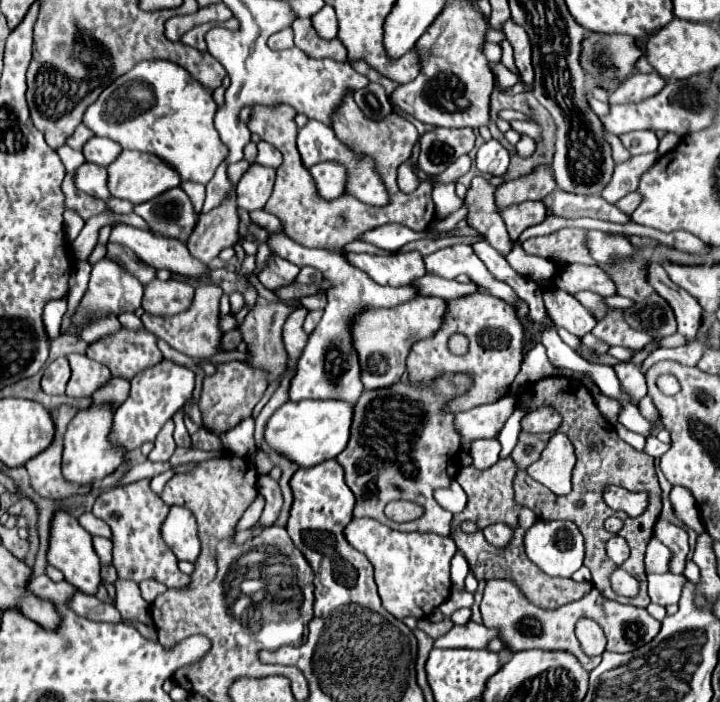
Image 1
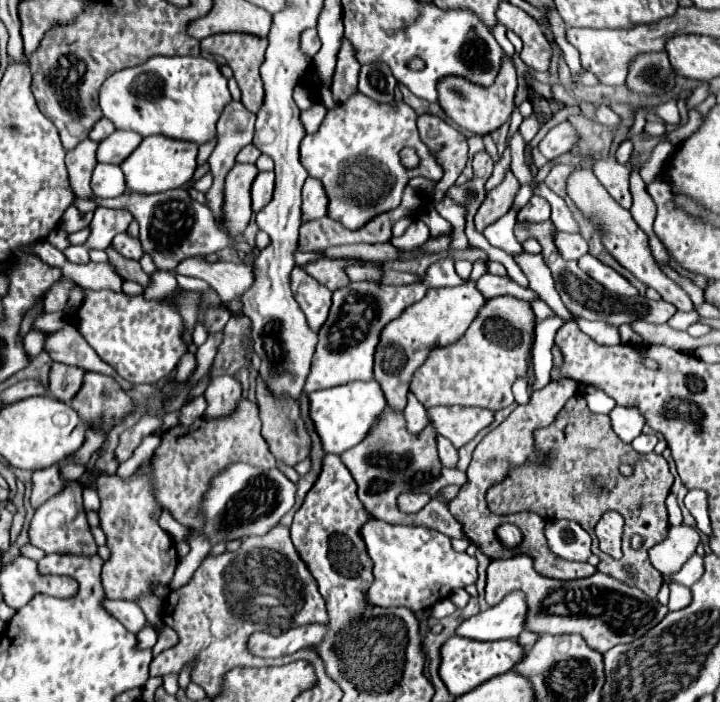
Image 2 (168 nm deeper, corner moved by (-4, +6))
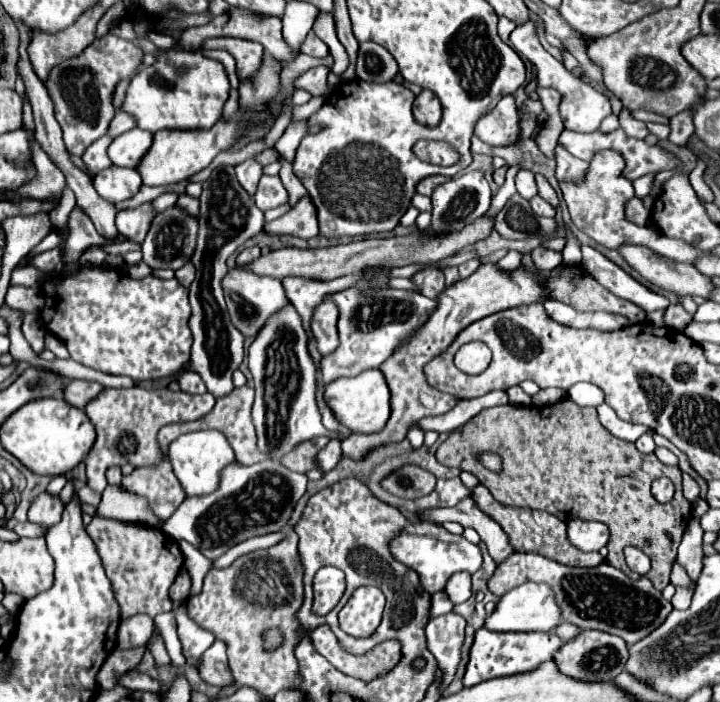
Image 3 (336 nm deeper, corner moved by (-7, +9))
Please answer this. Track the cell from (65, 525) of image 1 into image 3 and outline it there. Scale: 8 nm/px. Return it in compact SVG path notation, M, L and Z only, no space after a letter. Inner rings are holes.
M26 521L26 523L18 523L14 527L14 531L20 535L20 537L44 537L46 535L46 527L44 525L36 525L32 521Z

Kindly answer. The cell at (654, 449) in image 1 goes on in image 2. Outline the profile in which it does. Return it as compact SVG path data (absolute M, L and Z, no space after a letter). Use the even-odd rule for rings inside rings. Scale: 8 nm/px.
M641 434L635 442L633 442L633 448L639 452L639 454L647 454L647 452L653 452L657 444L657 436L655 434Z

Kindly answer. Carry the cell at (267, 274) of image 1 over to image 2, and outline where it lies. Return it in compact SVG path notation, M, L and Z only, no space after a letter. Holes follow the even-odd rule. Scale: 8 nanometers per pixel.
M297 266L291 272L291 290L307 318L309 328L313 332L319 332L331 308L331 290L323 288L323 284L319 284L315 278L311 278Z

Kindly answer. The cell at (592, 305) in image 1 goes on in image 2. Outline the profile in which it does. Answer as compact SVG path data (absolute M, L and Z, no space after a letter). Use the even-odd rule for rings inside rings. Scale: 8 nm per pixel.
M517 220L517 224L515 224L515 238L517 238L519 244L523 244L529 238L535 238L541 244L543 260L549 266L553 280L555 280L555 290L559 292L563 304L567 306L567 310L573 316L581 316L581 318L587 318L587 320L605 320L609 324L619 326L619 324L627 324L627 322L633 322L633 320L647 320L651 324L665 324L677 312L677 308L673 304L667 304L665 300L655 302L655 300L641 298L641 296L625 298L625 296L609 292L607 288L603 288L601 284L591 280L591 276L583 274L579 270L577 262L567 262L567 260L561 258L561 254L557 252L557 246L553 242L555 234L557 234L557 228L555 228L555 224L551 224L551 220L545 220L545 222L521 222L521 220Z

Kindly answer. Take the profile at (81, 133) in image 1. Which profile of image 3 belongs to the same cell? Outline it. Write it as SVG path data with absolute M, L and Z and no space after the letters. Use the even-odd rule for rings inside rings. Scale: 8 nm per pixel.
M118 111L116 115L114 115L114 119L110 121L110 127L108 127L108 137L112 137L112 139L116 139L118 135L122 135L124 131L128 131L128 129L132 129L134 127L134 119L128 115L128 113L124 113L124 111Z

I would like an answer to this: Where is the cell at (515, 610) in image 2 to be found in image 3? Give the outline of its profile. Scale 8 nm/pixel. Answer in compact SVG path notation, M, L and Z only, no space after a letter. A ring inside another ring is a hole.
M522 583L520 587L514 587L498 601L492 615L486 617L484 627L490 631L550 631L558 625L558 621L560 613L558 605L554 605L554 593L550 593L550 587L538 583Z

